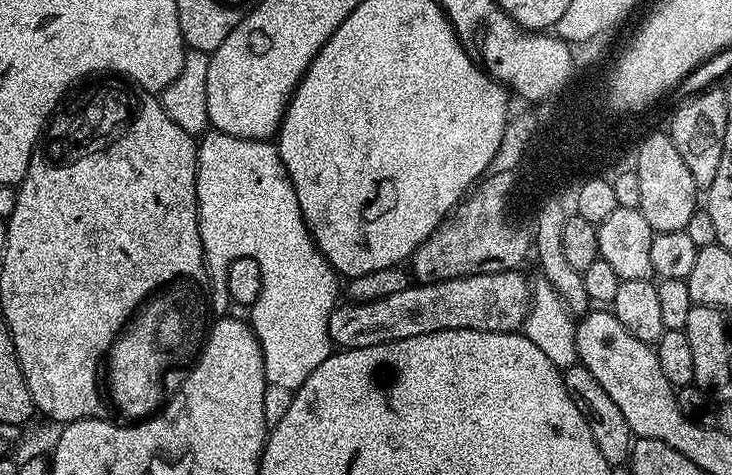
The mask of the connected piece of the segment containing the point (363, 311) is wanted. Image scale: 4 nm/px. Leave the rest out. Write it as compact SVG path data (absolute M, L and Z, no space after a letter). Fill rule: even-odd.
M520 270L515 272L479 272L473 276L463 276L453 280L416 282L406 290L398 290L398 294L390 294L386 298L378 298L365 304L341 303L330 314L328 324L334 324L334 326L328 326L328 333L334 334L334 338L338 338L338 332L334 332L334 328L338 324L342 324L344 330L354 334L354 338L350 336L344 340L356 340L356 336L360 340L373 340L373 342L364 342L365 348L375 344L388 344L391 340L441 332L447 328L450 330L478 330L479 332L514 332L523 329L524 320L528 316L528 307L532 304L530 280L527 280L522 273L523 271Z

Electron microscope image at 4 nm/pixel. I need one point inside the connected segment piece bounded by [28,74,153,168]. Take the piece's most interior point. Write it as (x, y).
(95, 114)

